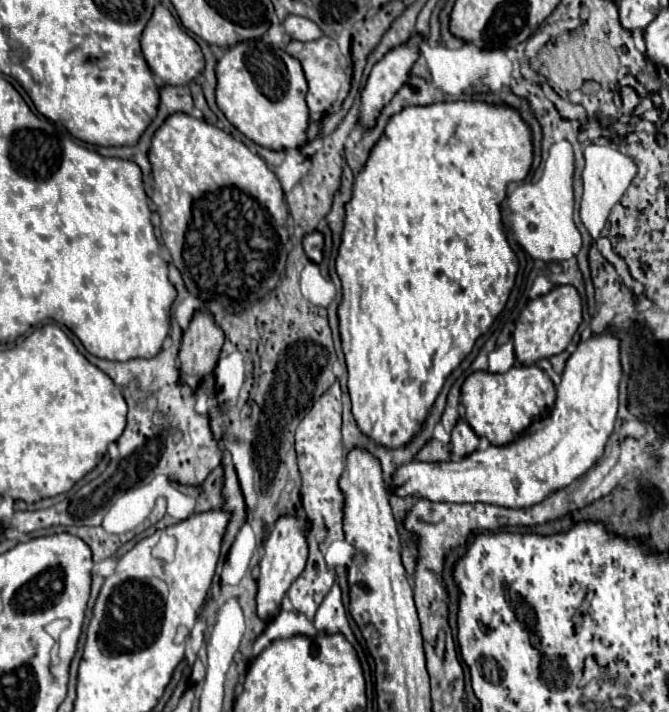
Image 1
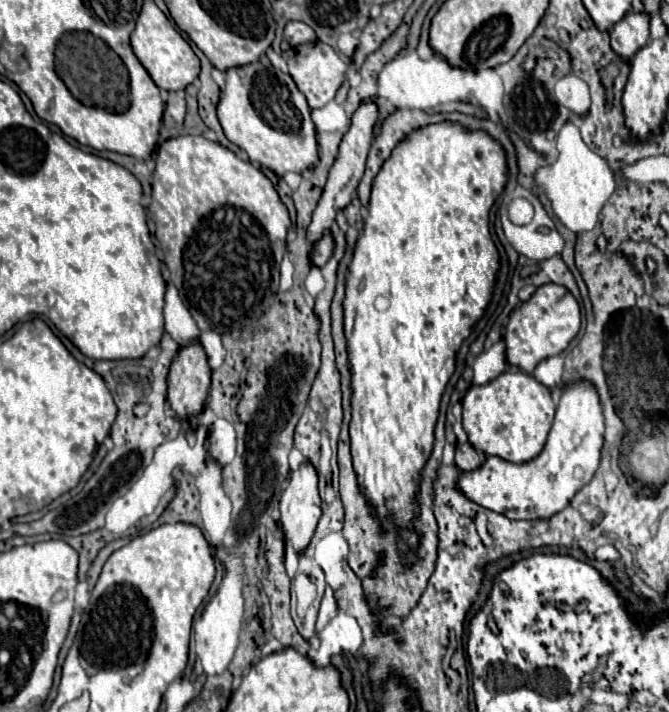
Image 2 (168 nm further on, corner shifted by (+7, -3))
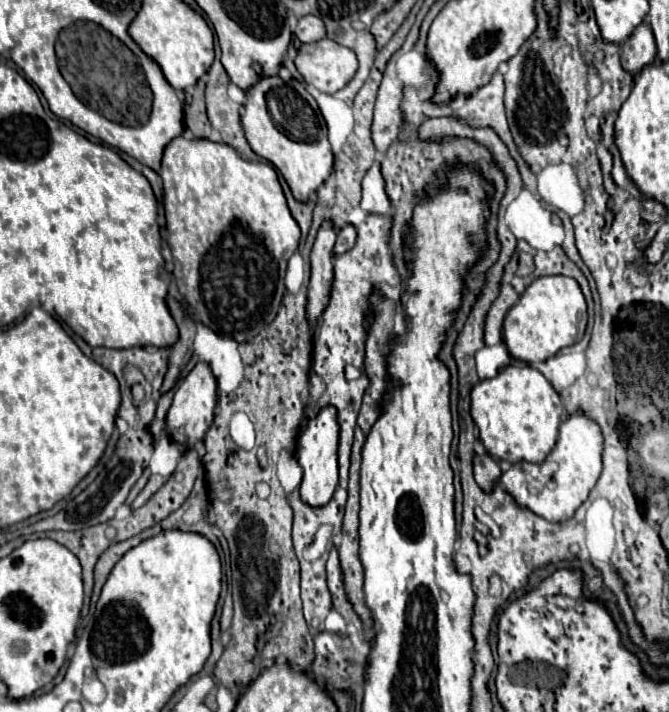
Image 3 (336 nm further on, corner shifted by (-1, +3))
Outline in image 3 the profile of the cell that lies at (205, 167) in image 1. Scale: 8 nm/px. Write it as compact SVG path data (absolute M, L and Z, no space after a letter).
M183 136L171 140L165 148L163 154L163 164L161 164L161 172L163 172L163 190L165 190L165 198L163 198L163 206L165 206L165 218L167 218L167 242L171 246L173 252L173 276L177 282L179 292L183 294L183 298L187 300L189 308L191 308L191 318L195 322L201 322L205 326L209 326L215 334L223 336L223 338L233 338L237 342L247 342L251 338L255 338L267 324L273 322L273 318L279 312L281 300L283 300L283 292L285 292L285 268L287 268L287 260L293 256L293 252L299 246L299 238L301 238L301 230L297 226L297 222L293 220L287 202L285 202L285 194L281 190L277 172L263 162L247 162L243 160L231 146L227 144L215 144L209 140L185 140Z

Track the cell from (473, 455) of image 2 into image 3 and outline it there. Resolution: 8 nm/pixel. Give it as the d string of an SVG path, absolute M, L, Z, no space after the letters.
M475 456L475 480L483 492L491 492L495 482L501 478L501 468L491 456Z

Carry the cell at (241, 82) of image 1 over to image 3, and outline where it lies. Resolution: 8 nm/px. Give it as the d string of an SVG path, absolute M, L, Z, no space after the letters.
M279 76L263 78L259 84L255 84L247 92L247 102L243 106L241 122L243 122L243 130L245 130L251 150L257 156L269 160L283 174L295 200L307 202L319 190L319 186L329 178L329 174L333 170L333 152L331 152L331 144L327 140L327 126L325 126L325 120L319 112L315 98L301 84L299 84L299 90L295 90L289 84L285 84Z

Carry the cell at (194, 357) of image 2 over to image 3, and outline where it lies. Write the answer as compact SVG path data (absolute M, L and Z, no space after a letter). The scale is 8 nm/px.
M197 362L197 366L185 376L185 380L177 386L173 394L173 404L165 416L165 426L169 436L179 442L183 450L191 450L199 440L203 440L205 432L213 422L213 410L217 404L217 380L205 362Z

